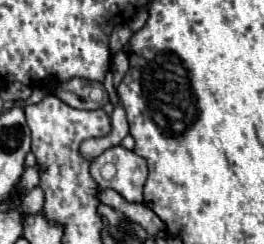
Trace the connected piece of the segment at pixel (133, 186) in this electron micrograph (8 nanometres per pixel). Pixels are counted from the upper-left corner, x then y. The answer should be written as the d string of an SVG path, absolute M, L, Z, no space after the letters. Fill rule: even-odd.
M114 146L106 150L104 154L92 160L90 172L102 188L116 190L128 202L142 202L142 190L148 178L148 166L146 166L146 160L142 160L142 156L134 154L132 150L126 150L122 146ZM108 162L116 166L116 176L112 180L104 180L100 176L102 166Z

